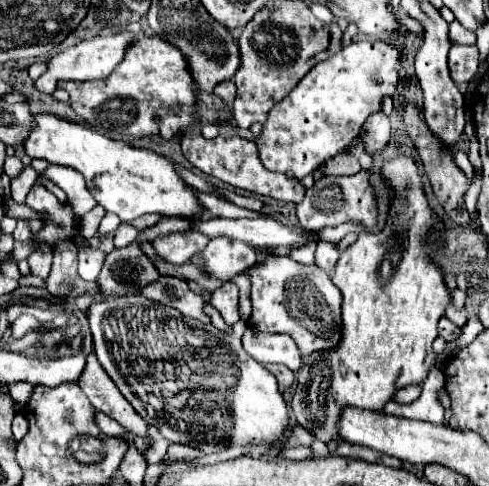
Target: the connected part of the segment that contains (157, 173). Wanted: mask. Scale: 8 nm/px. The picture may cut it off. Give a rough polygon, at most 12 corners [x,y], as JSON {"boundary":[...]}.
{"boundary":[[53,112],[29,158],[71,166],[107,210],[195,218],[171,158]]}

